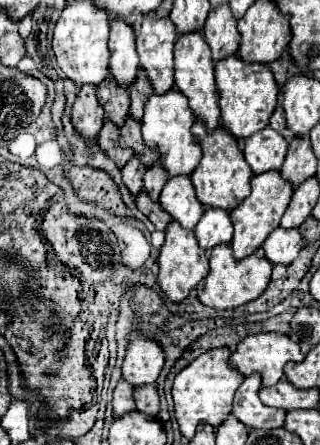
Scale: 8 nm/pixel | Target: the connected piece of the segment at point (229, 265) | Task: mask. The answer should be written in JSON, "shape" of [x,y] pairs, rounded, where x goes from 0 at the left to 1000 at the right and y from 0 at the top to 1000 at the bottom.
{"shape":[[[688,546],[656,564],[656,613],[644,627],[625,631],[619,640],[619,672],[669,694],[725,694],[744,685],[763,685],[800,667],[813,667],[844,631],[850,618],[850,591],[806,569],[788,569],[781,578],[763,582],[731,582],[725,560],[713,546]]]}

